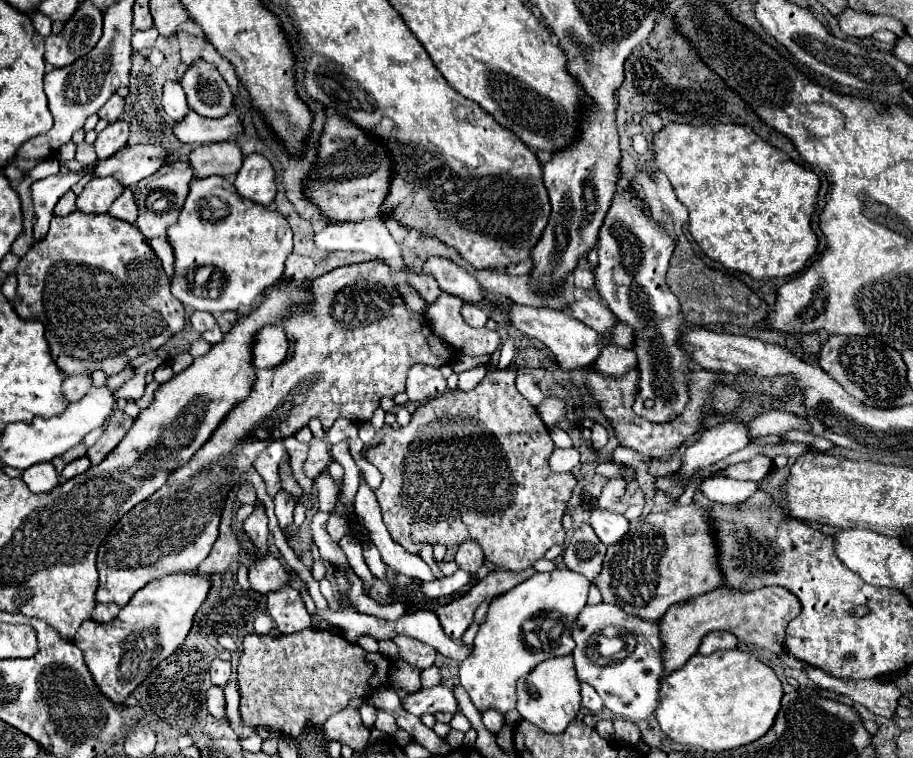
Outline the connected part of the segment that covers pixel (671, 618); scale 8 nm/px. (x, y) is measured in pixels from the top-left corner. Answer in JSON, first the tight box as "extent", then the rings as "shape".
{"extent":[660,587,800,675],"shape":[[[718,587],[712,593],[676,603],[660,619],[664,675],[680,669],[696,653],[702,637],[710,631],[730,631],[742,641],[756,643],[772,653],[782,653],[786,625],[796,617],[796,613],[800,613],[800,601],[782,587],[764,587],[752,593],[734,593],[726,587]]]}

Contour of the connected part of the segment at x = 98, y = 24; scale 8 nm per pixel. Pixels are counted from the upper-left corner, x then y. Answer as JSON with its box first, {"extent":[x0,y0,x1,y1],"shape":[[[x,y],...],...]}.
{"extent":[46,3,102,67],"shape":[[[80,3],[78,11],[74,13],[74,17],[64,25],[64,29],[58,35],[50,35],[46,37],[46,61],[54,67],[66,67],[72,65],[76,59],[84,57],[86,53],[90,53],[94,49],[94,45],[98,43],[102,35],[102,13],[92,5],[92,3]]]}

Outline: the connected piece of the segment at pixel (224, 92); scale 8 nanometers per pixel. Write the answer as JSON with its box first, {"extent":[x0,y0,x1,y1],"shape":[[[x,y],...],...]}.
{"extent":[180,59,234,119],"shape":[[[204,59],[192,63],[180,79],[180,85],[190,109],[198,115],[218,119],[230,113],[234,99],[232,91],[212,63],[206,63]]]}

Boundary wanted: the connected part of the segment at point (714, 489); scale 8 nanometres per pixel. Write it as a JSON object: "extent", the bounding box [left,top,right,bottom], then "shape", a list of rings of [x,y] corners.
{"extent":[698,477,758,503],"shape":[[[714,477],[704,481],[698,489],[704,491],[706,497],[720,503],[740,503],[758,491],[758,483],[752,481],[734,481],[730,477]]]}

